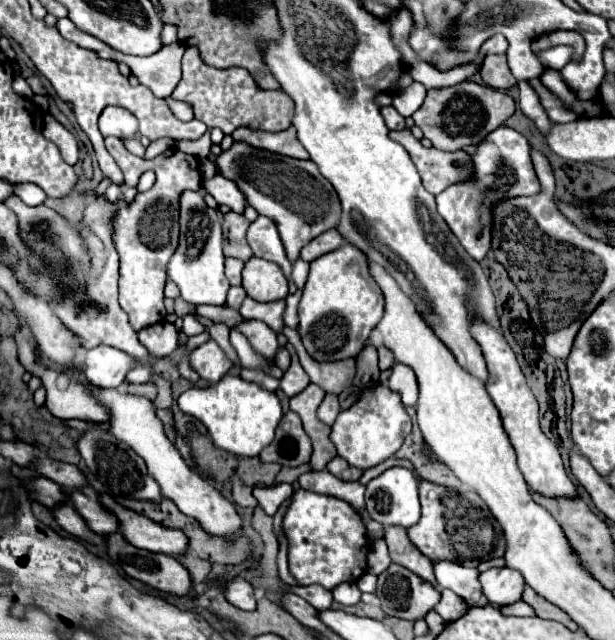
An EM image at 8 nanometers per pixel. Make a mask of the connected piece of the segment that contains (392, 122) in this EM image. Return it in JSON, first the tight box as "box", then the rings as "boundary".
{"box":[382,106,406,131],"boundary":[[[382,106],[382,116],[384,116],[385,124],[390,131],[406,128],[404,116],[400,116],[400,112],[394,106]]]}

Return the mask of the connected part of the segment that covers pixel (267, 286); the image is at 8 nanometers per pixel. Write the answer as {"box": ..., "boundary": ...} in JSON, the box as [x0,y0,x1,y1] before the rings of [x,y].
{"box":[242,256,288,302],"boundary":[[[256,256],[244,264],[242,288],[258,302],[272,302],[288,296],[288,280],[280,266]]]}

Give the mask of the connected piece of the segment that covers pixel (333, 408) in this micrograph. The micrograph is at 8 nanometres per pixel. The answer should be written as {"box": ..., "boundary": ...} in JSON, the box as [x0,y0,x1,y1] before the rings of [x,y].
{"box":[318,394,340,424],"boundary":[[[326,394],[326,398],[318,406],[318,420],[322,420],[324,424],[332,424],[336,420],[338,412],[340,412],[338,396],[336,394]]]}

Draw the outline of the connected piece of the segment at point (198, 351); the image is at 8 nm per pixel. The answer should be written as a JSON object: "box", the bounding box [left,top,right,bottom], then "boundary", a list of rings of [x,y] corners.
{"box":[188,340,232,378],"boundary":[[[214,340],[190,350],[188,362],[200,374],[200,378],[222,378],[232,368],[232,362]]]}

